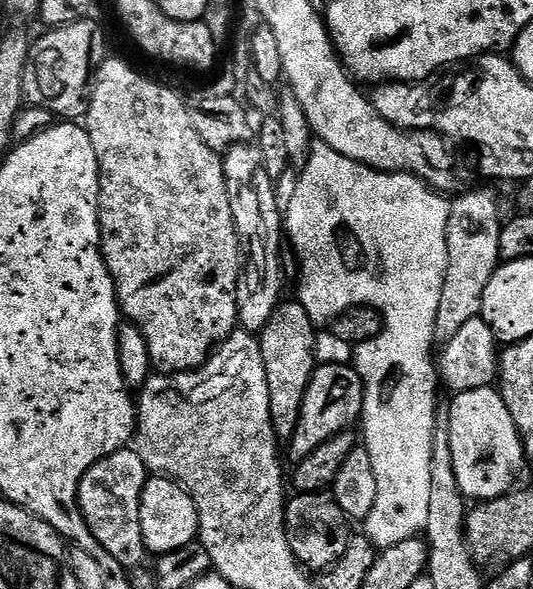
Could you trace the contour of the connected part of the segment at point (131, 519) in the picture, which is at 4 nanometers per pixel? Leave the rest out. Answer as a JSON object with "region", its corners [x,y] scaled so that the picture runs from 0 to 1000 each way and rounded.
{"region":[[[229,762],[188,779],[152,818],[148,844],[152,869],[171,905],[238,966],[251,966],[276,947],[265,890],[265,839],[283,803],[272,793],[268,776],[253,762]]]}

